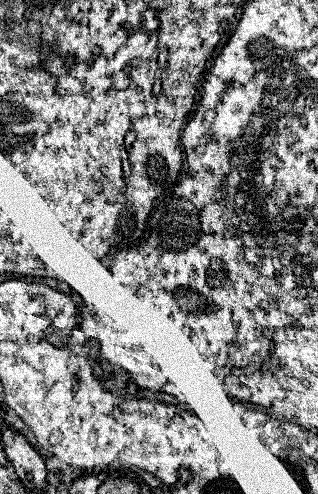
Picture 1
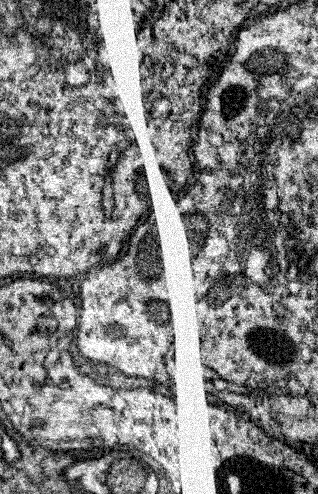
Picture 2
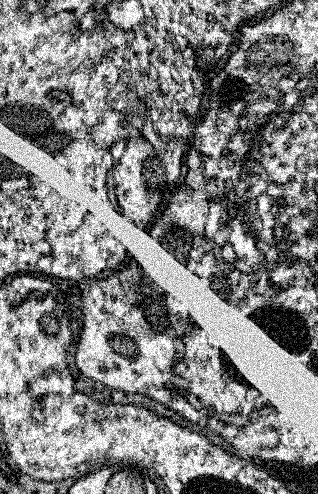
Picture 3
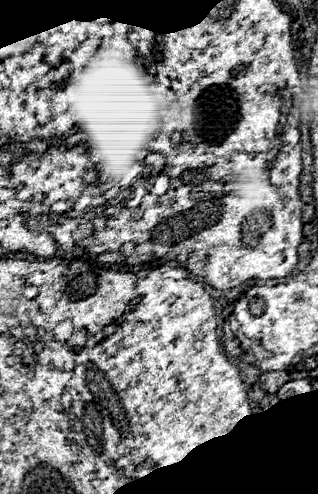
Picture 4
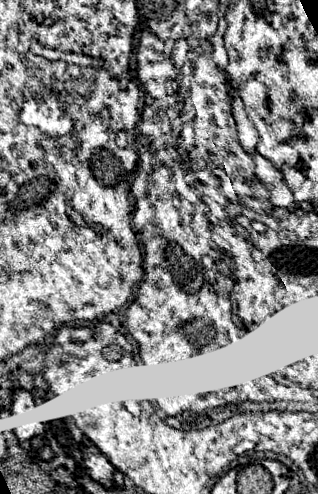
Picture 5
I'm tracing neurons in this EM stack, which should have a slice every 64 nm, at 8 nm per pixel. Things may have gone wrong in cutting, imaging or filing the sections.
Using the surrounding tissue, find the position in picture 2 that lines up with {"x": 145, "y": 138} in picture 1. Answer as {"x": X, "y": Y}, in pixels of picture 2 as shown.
{"x": 135, "y": 155}

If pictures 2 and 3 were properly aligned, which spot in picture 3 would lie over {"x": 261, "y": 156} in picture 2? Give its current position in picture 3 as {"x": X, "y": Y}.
{"x": 258, "y": 145}

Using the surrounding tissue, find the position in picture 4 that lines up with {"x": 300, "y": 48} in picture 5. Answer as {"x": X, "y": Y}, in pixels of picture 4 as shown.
{"x": 11, "y": 77}

